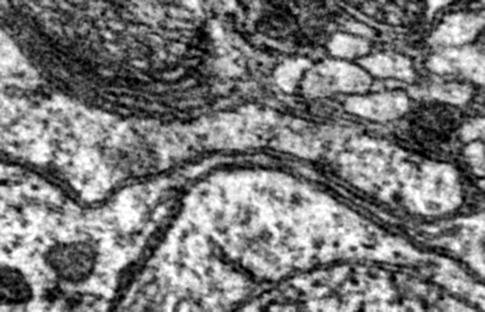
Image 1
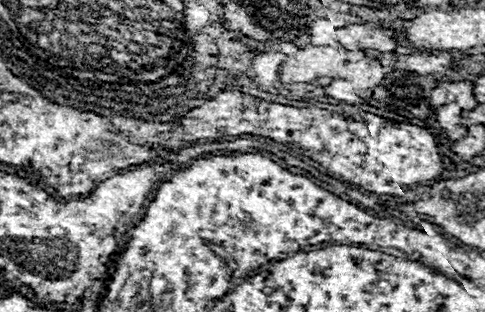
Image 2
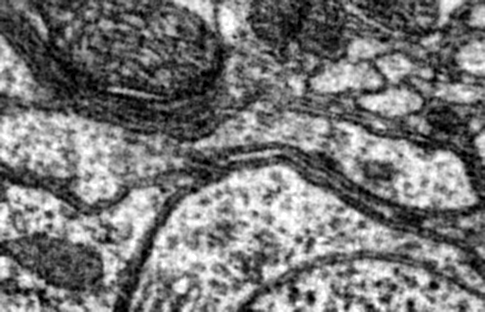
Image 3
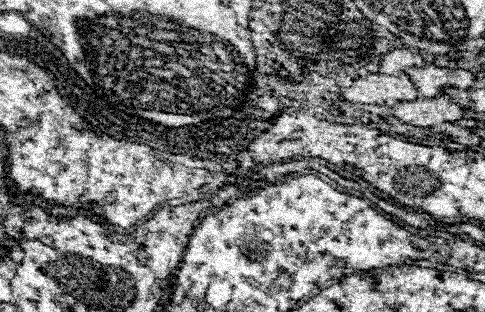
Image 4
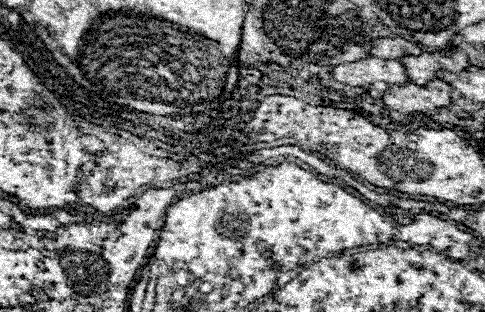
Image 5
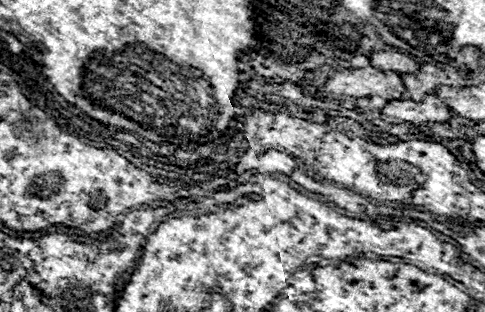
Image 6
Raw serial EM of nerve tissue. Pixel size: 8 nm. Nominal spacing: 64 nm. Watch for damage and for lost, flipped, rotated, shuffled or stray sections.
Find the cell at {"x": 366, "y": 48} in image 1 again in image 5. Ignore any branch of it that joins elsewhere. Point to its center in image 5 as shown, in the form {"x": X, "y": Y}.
{"x": 384, "y": 48}

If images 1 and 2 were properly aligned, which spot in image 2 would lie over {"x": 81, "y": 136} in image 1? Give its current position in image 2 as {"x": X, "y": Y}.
{"x": 60, "y": 130}

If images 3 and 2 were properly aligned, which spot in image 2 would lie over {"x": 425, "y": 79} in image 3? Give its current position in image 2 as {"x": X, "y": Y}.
{"x": 390, "y": 54}

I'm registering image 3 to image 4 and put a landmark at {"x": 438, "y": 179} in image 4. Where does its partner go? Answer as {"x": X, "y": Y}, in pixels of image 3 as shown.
{"x": 405, "y": 173}

